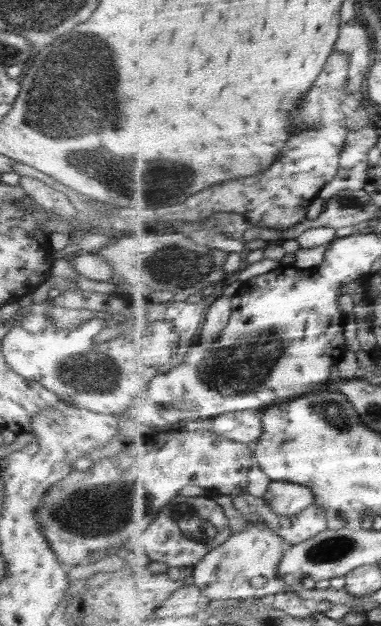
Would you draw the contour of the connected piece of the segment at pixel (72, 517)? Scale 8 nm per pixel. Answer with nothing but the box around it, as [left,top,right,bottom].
[36,430,256,571]

